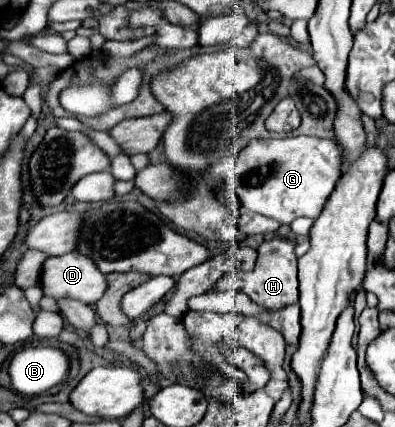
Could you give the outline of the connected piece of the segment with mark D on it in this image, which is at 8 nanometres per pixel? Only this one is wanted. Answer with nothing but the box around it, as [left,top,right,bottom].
[40,252,108,304]

